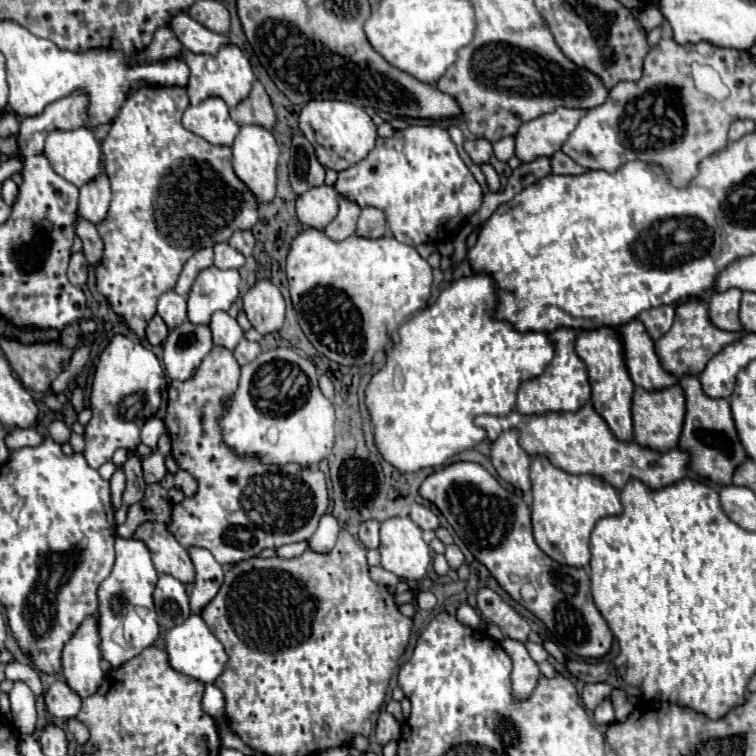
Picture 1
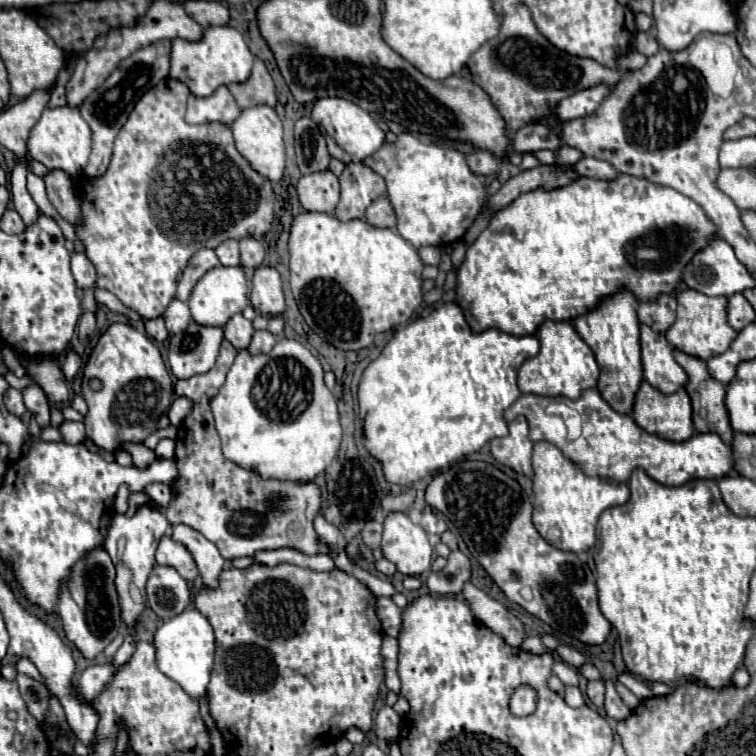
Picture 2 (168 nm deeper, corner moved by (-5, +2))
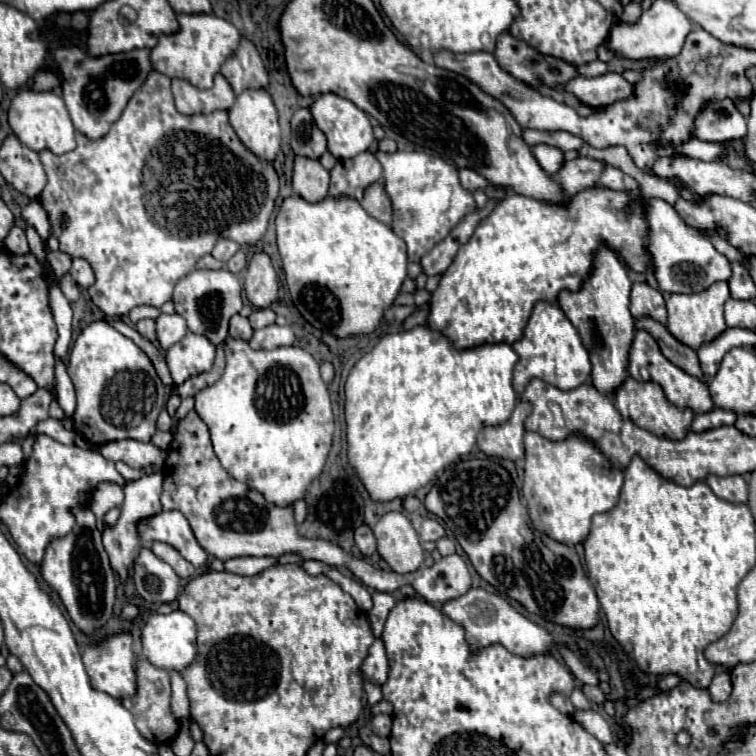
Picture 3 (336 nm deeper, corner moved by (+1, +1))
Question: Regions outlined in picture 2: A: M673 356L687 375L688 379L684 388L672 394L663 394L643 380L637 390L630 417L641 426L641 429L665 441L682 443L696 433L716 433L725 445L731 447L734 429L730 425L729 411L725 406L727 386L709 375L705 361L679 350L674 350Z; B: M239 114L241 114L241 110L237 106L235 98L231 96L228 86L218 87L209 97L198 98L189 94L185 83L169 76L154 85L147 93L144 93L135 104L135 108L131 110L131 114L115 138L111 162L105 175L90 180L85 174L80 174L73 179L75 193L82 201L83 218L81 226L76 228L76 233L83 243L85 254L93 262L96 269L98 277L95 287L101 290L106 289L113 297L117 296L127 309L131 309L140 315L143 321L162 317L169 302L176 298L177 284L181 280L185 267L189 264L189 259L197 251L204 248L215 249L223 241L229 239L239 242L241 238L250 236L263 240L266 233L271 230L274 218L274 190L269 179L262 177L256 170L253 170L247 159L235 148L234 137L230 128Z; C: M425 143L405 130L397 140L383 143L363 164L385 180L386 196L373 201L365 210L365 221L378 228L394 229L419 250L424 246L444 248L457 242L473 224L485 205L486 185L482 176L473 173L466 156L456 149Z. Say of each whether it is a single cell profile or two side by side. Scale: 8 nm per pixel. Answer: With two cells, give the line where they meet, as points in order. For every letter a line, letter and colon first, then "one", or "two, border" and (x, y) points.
A: two, border (684, 388), (690, 401), (691, 419), (696, 432)
B: two, border (189, 94), (184, 114), (184, 120), (187, 123), (221, 122), (229, 128)
C: two, border (386, 195), (395, 215), (396, 227)

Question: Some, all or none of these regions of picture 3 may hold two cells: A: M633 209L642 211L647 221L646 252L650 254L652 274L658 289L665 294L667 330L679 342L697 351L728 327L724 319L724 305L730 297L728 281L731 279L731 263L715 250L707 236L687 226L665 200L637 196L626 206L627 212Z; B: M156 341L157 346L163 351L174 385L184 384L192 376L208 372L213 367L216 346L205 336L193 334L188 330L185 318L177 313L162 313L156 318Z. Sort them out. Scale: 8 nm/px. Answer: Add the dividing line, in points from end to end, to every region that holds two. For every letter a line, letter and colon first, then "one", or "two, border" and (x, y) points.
A: two, border (727, 281), (717, 280), (705, 289), (694, 293), (673, 292), (665, 294)
B: two, border (189, 330), (179, 341), (176, 341), (163, 352)

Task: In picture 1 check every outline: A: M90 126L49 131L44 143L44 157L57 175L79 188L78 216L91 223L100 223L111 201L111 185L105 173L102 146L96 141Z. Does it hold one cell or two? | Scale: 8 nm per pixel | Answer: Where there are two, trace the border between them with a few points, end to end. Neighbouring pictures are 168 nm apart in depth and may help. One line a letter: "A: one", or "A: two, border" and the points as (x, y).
A: two, border (102, 158), (99, 161), (99, 173), (78, 187)

